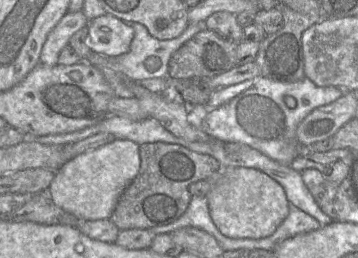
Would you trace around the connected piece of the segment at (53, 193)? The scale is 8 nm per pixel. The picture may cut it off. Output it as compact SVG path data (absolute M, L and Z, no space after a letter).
M116 139L87 153L77 155L55 172L48 188L48 196L55 205L82 221L107 219L124 190L131 184L140 169L140 145Z

